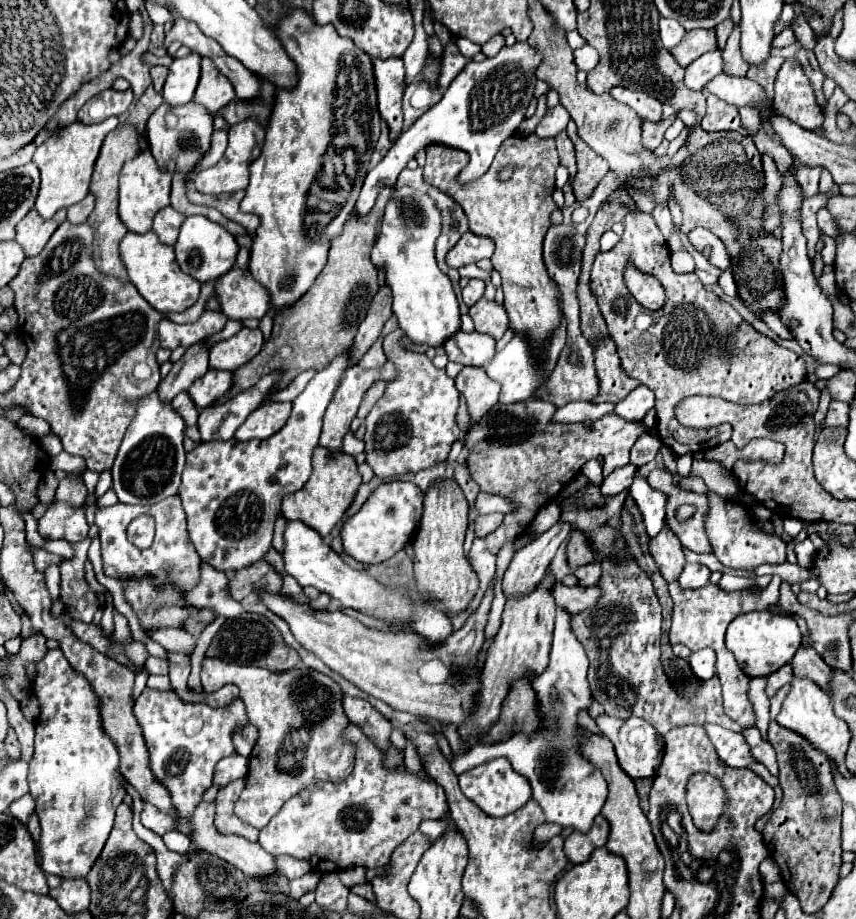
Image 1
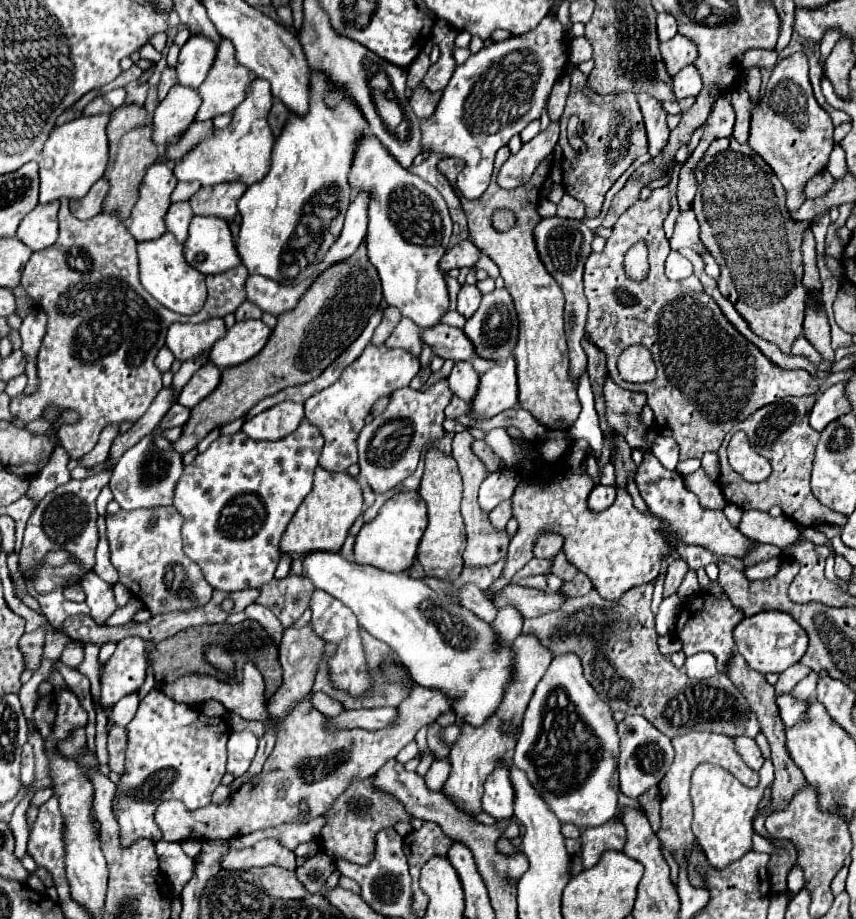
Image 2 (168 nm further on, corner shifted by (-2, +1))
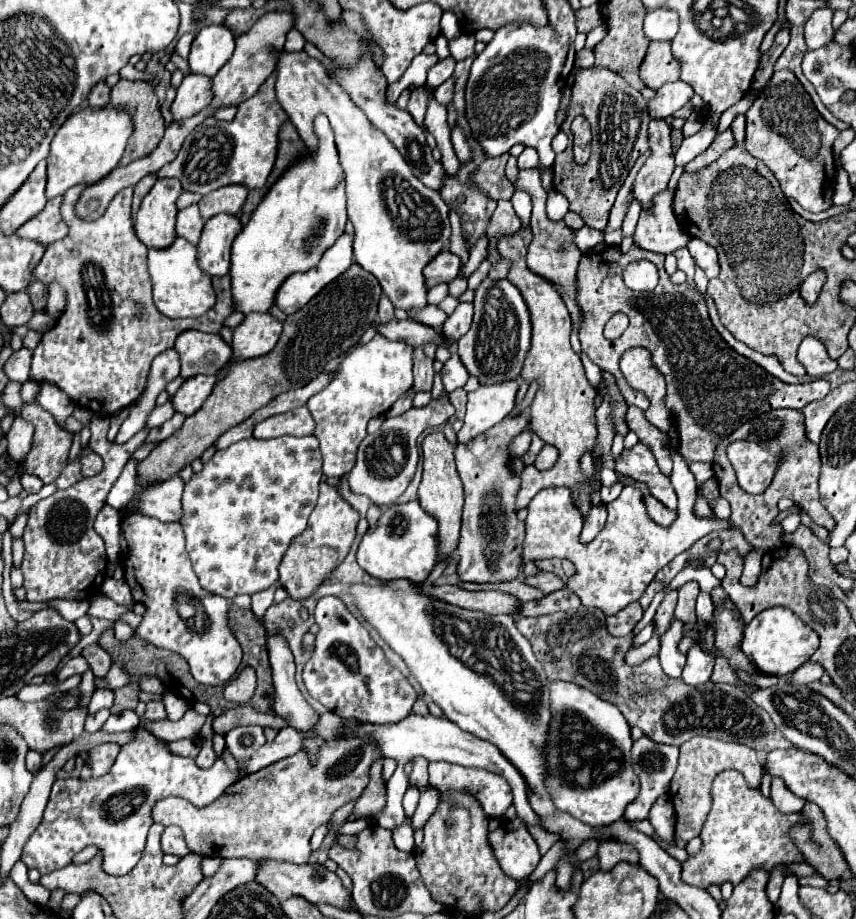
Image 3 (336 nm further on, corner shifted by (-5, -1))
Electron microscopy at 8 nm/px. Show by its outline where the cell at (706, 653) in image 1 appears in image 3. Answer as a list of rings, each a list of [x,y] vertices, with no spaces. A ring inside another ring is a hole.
[[[696,643],[690,647],[688,651],[688,661],[686,667],[682,671],[682,679],[688,685],[700,685],[706,683],[712,677],[712,669],[714,669],[714,653],[706,653],[702,651]]]

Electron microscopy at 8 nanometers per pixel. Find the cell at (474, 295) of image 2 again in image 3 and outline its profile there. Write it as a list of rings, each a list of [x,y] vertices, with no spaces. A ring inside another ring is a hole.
[[[460,303],[456,307],[456,311],[448,317],[448,321],[444,323],[442,327],[442,333],[450,339],[450,341],[458,341],[468,329],[470,329],[470,323],[472,323],[472,303]]]

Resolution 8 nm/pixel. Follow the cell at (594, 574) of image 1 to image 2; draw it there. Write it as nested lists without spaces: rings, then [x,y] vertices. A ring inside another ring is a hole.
[[[577,573],[571,581],[567,581],[567,583],[561,585],[559,593],[561,593],[563,597],[581,597],[581,595],[587,595],[591,589],[593,589],[593,587],[591,587],[589,579],[585,579],[581,573]]]

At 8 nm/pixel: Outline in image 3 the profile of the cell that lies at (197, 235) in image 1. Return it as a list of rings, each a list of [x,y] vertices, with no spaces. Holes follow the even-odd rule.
[[[216,215],[204,223],[198,247],[198,265],[210,275],[226,275],[230,271],[230,249],[242,225],[234,215]]]

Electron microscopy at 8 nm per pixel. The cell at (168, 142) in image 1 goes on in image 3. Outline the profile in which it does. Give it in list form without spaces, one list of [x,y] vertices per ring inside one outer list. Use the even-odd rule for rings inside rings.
[[[194,73],[186,75],[182,85],[178,87],[176,99],[174,99],[172,107],[170,107],[172,119],[174,121],[186,119],[186,117],[196,115],[200,109],[204,109],[212,101],[210,85],[212,85],[212,81],[208,77],[194,75]]]

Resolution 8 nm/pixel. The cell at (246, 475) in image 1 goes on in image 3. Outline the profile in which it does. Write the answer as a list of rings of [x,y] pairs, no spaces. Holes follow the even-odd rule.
[[[256,437],[242,439],[214,453],[200,473],[194,473],[184,487],[182,497],[182,529],[186,535],[186,551],[200,579],[200,585],[214,595],[234,599],[238,595],[254,595],[278,581],[280,561],[290,541],[306,529],[306,521],[318,499],[322,479],[320,441],[316,437],[276,437],[260,441]]]

